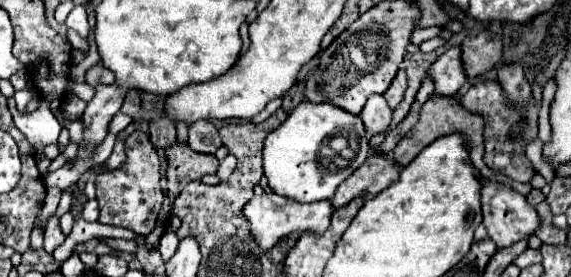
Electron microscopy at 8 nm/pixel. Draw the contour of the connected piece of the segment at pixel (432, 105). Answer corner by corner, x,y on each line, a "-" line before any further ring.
436,95
434,99
428,99
420,111
420,119
418,123
400,139
400,143
394,147
392,151
392,159
400,165
400,167
406,167
424,147
428,147
432,141
436,141
438,137
444,137
448,133
460,133
464,139
466,139
466,147
470,149
470,155
472,155
472,163
474,167
480,171
480,165
484,163
482,161
482,155
480,155
480,149
484,149
484,143
482,143
482,129
484,129
484,119
476,113
470,113
466,111
454,97
440,97

